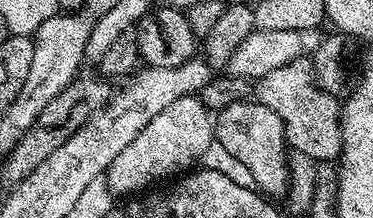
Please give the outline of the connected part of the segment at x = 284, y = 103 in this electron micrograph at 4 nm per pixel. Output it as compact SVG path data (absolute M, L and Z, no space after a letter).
M305 57L290 61L271 73L266 73L254 83L255 98L266 109L274 109L282 117L286 129L288 145L292 151L306 153L306 157L323 161L335 160L342 147L342 129L340 128L341 100L335 95L328 95L316 86L316 77L312 74L312 60Z

